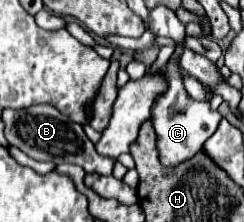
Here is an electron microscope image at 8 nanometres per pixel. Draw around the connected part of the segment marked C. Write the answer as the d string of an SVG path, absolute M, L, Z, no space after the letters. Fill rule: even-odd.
M177 45L171 61L165 67L165 79L169 83L169 89L165 91L165 95L159 97L159 101L155 101L155 109L151 113L151 121L157 133L157 149L163 165L179 165L181 161L191 159L203 147L203 141L207 141L207 137L215 133L215 127L219 127L219 121L223 119L219 111L213 111L209 107L207 101L195 101L183 89L183 83L181 83L183 77L179 75L179 65L177 65L181 51L183 51L183 45Z

